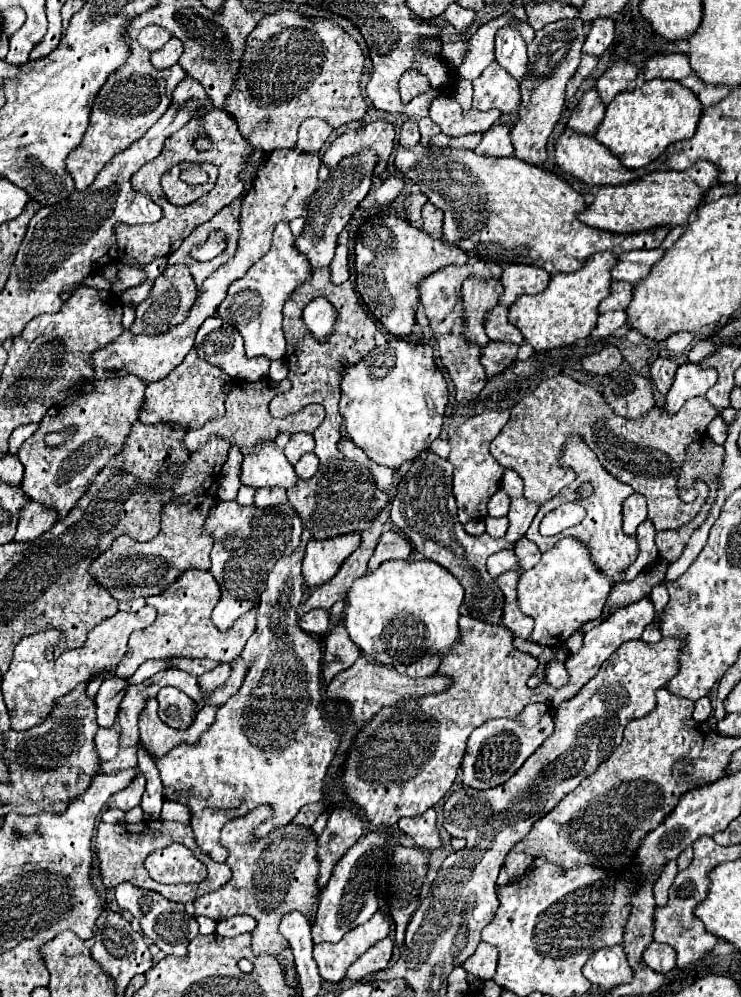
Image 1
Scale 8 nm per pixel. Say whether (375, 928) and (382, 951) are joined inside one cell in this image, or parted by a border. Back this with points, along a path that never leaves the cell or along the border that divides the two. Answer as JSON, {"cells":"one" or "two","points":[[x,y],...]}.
{"cells":"two","points":[[345,978],[348,967],[358,957],[361,957],[368,949],[371,949],[372,945],[388,936]]}

